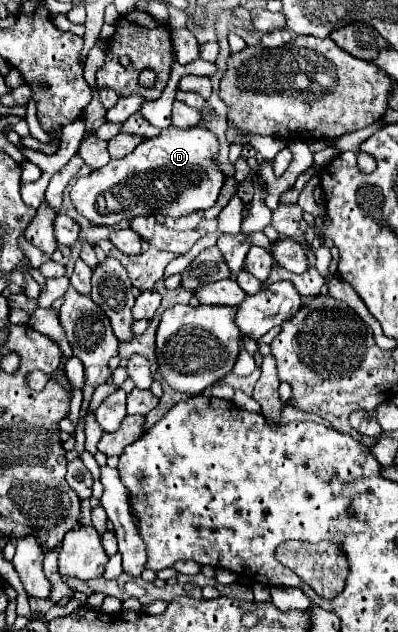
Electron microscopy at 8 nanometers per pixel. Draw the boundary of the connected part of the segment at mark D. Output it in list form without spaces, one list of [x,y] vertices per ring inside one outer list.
[[[166,127],[158,137],[142,141],[130,155],[110,161],[108,165],[78,177],[74,187],[70,189],[70,199],[80,215],[84,215],[92,225],[100,225],[100,227],[114,227],[130,221],[136,215],[150,215],[150,213],[178,219],[194,211],[208,209],[216,203],[218,193],[224,185],[224,175],[214,165],[216,153],[218,153],[218,139],[212,131],[202,127],[190,127],[190,129]]]

